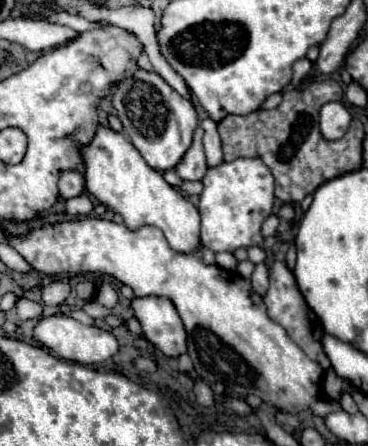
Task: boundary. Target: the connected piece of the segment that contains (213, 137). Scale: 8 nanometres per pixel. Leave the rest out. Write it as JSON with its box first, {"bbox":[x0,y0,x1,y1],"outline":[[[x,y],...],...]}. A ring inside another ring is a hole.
{"bbox":[202,119,224,167],"outline":[[[204,119],[202,127],[204,127],[204,151],[206,151],[206,157],[208,157],[208,165],[216,167],[224,161],[222,159],[222,149],[220,149],[220,135],[216,131],[216,123],[212,119]]]}

